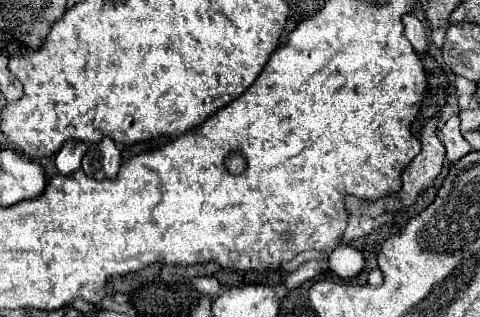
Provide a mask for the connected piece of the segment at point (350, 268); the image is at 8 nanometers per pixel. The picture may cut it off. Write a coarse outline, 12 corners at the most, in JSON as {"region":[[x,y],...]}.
{"region":[[339,245],[329,253],[329,269],[351,279],[363,269],[355,247]]}

